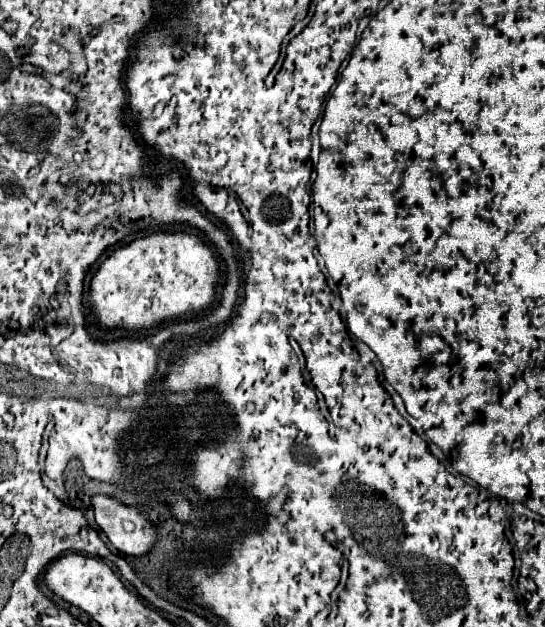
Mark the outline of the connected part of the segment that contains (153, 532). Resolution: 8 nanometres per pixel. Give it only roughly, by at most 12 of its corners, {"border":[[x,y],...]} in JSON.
{"border":[[93,497],[95,521],[109,543],[143,555],[157,529],[135,507]]}

